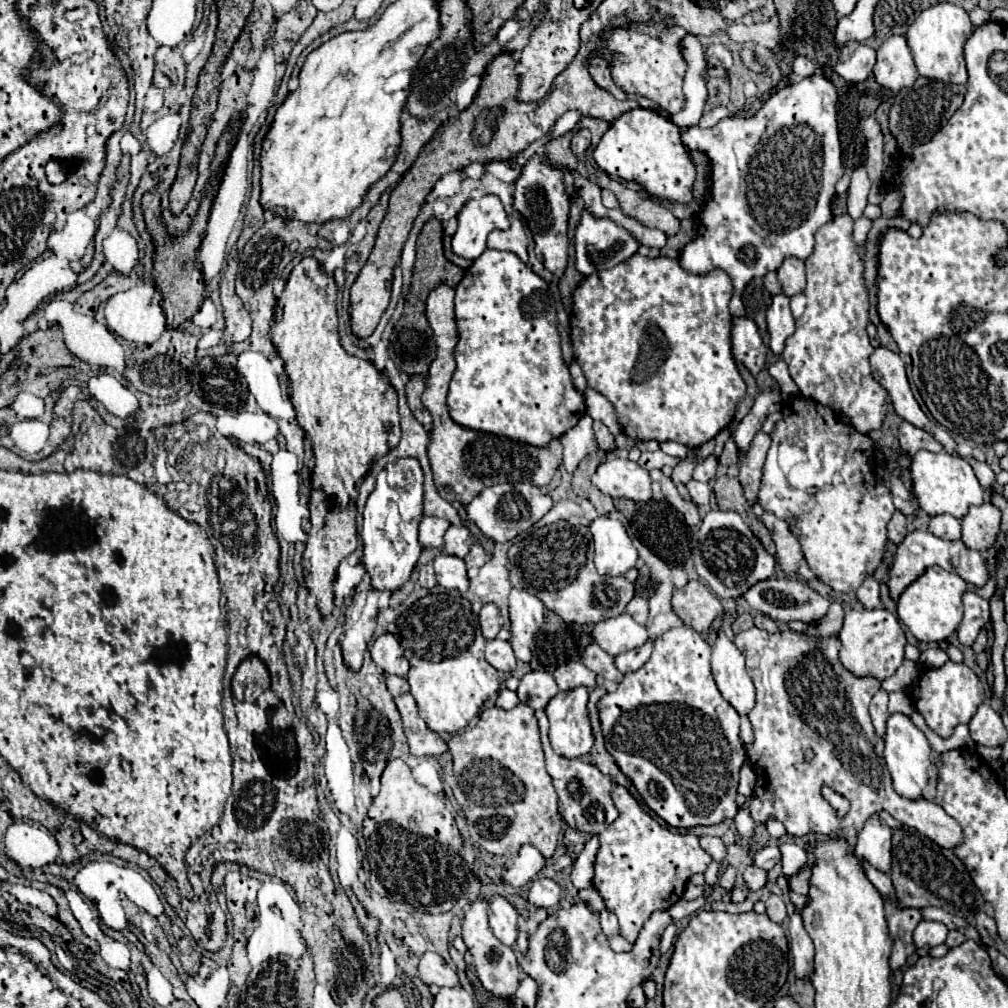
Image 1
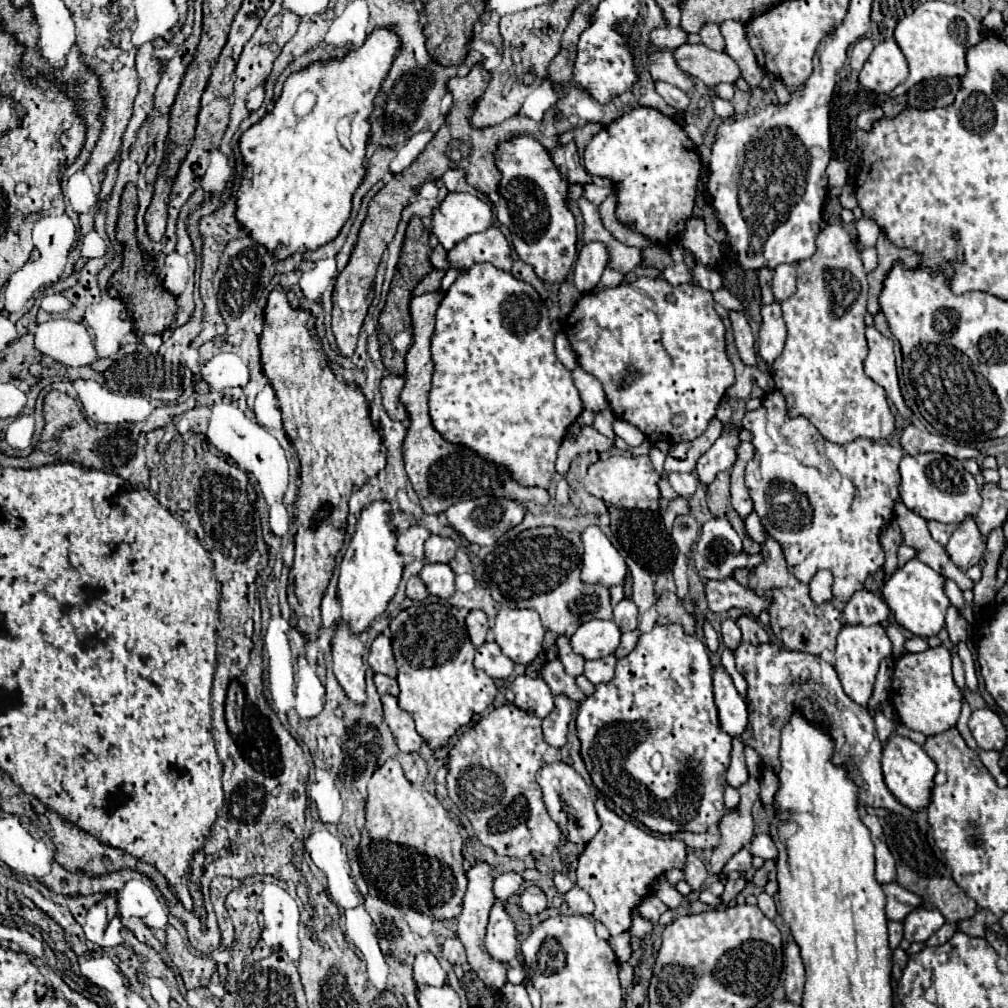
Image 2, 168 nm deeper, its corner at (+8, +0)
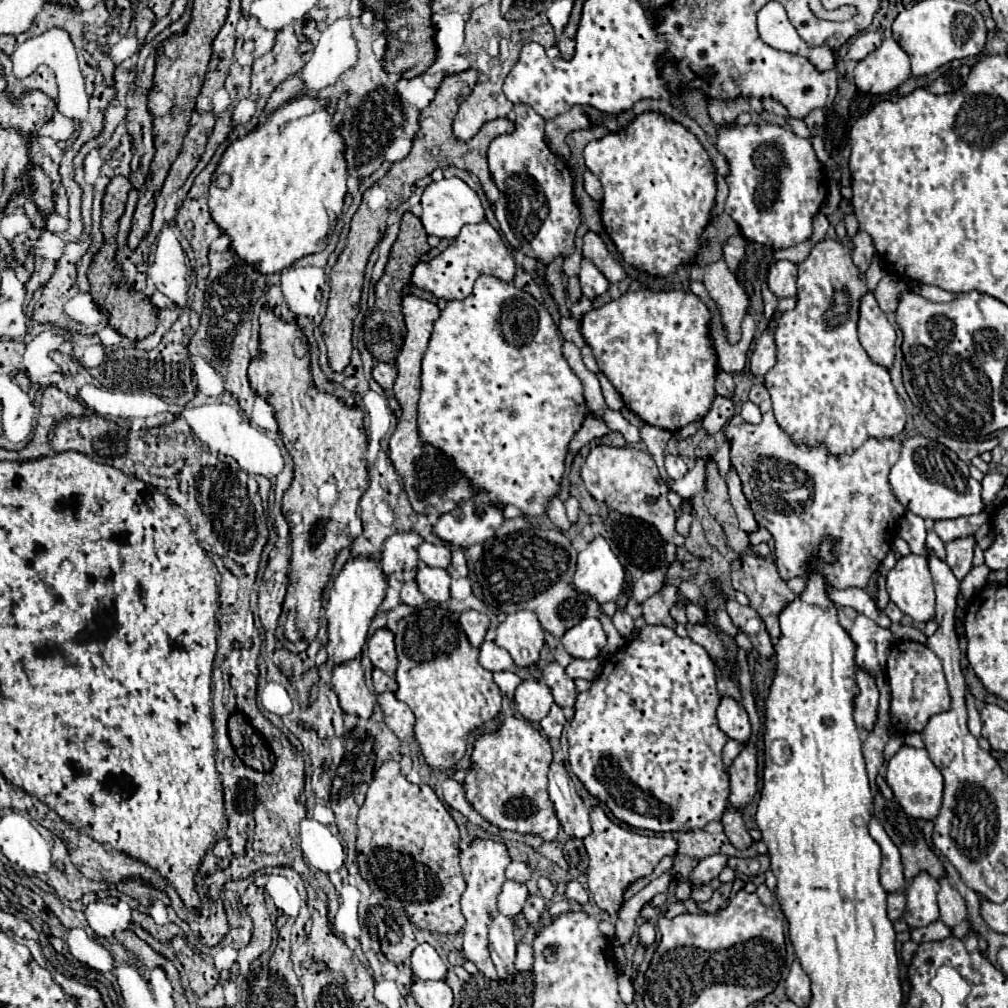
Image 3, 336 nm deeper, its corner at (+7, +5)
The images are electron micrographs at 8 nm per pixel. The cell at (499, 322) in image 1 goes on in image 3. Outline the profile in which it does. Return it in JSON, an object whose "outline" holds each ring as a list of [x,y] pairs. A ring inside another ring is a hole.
{"outline":[[[481,275],[475,281],[473,293],[469,297],[447,303],[447,307],[441,311],[441,317],[433,325],[433,335],[431,335],[429,347],[423,357],[417,425],[419,425],[421,439],[425,443],[433,445],[435,449],[441,449],[441,453],[445,453],[455,463],[455,467],[467,477],[467,481],[473,487],[477,487],[479,495],[483,495],[485,499],[489,499],[493,505],[497,505],[501,509],[505,505],[515,505],[525,517],[543,517],[549,501],[561,489],[561,477],[565,473],[565,457],[569,451],[569,441],[579,431],[585,415],[587,415],[587,405],[583,399],[583,385],[563,357],[563,339],[559,337],[557,325],[551,319],[549,311],[541,303],[537,303],[529,293],[525,293],[525,291],[517,289],[515,285],[505,283],[497,277]]]}

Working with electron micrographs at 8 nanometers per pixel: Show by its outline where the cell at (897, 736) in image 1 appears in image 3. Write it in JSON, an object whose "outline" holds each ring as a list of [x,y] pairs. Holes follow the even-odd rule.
{"outline":[[[903,745],[887,763],[887,785],[893,789],[905,813],[911,815],[913,819],[931,821],[937,817],[941,807],[941,795],[943,795],[943,777],[941,777],[941,771],[929,759],[925,749]]]}

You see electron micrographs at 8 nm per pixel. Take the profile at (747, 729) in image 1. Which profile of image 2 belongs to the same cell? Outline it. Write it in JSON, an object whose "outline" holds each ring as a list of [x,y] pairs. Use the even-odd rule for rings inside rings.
{"outline":[[[732,738],[732,762],[730,762],[726,780],[734,788],[740,788],[748,780],[748,770],[744,762],[744,744],[740,738]]]}

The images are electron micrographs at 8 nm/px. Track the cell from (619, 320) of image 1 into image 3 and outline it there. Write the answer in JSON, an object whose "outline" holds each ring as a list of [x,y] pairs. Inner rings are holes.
{"outline":[[[635,291],[609,301],[601,309],[589,311],[581,321],[581,333],[593,349],[599,371],[607,375],[611,385],[621,393],[625,405],[647,425],[679,431],[707,415],[715,397],[717,355],[709,337],[709,309],[693,293],[683,291]]]}

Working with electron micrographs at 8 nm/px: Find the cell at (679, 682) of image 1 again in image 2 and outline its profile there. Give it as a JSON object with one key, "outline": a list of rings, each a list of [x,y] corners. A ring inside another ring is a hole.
{"outline":[[[656,624],[650,632],[640,634],[636,648],[618,660],[614,680],[596,684],[596,692],[580,704],[576,728],[582,742],[582,758],[594,786],[650,830],[660,834],[676,834],[680,830],[706,832],[708,826],[718,824],[728,814],[722,794],[732,738],[720,730],[706,644],[686,634],[680,624]]]}

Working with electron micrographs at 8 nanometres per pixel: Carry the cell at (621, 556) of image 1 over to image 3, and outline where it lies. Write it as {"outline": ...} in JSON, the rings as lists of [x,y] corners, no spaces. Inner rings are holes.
{"outline":[[[603,537],[593,539],[579,553],[573,587],[593,597],[599,605],[615,601],[623,589],[625,571]]]}

